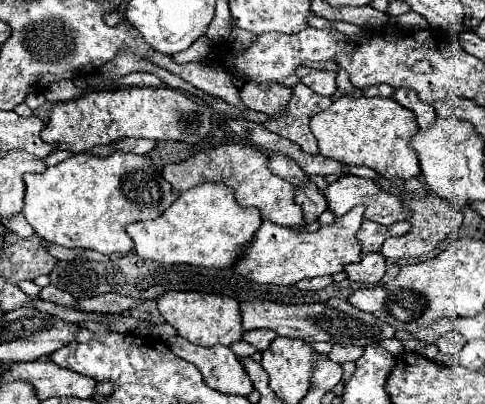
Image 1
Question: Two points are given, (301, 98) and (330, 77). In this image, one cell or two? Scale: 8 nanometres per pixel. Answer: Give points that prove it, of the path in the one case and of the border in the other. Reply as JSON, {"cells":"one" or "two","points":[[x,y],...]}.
{"cells":"two","points":[[301,81],[304,84],[306,84],[308,88],[311,88],[316,94],[320,94],[320,96],[330,97]]}

